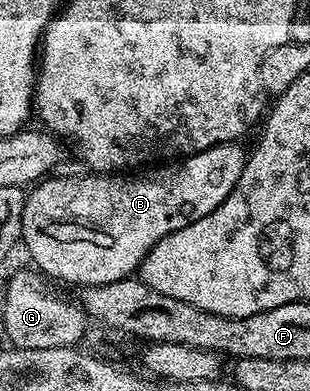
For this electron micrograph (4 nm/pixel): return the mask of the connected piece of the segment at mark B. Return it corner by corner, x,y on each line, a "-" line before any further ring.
225,142
222,146
213,146
199,154
183,157
177,164
167,165
170,166
167,170
162,170
159,174
152,175
151,178
126,178
130,176
90,176
94,178
88,178
88,176
50,176
45,180
39,181
26,195
24,216
22,217
22,238
24,239
24,246
26,242
27,248
30,249
30,258
35,262
33,265
47,279
55,280
54,278
59,278
62,282
71,282
72,285
78,286
77,288
112,284
121,278
131,277
141,267
142,261
148,256
150,249
160,240
164,240
164,236
168,236
172,232
176,232
180,228
184,228
188,224
208,216
217,206
224,204
224,200
232,192
232,188
236,188
236,184
242,175
242,170
246,167
248,154
245,149
242,151
240,147
241,145
232,142

